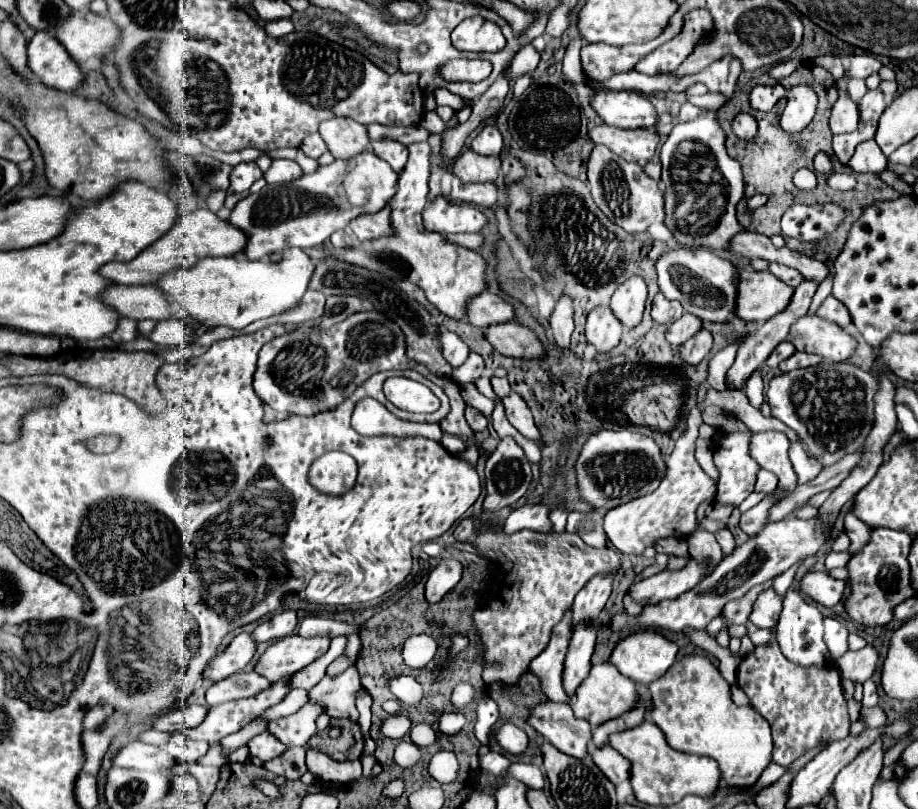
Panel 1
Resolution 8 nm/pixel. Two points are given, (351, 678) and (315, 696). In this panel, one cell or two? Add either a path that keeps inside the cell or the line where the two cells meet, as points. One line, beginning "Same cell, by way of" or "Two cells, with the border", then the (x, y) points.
Same cell, by way of (334, 696)

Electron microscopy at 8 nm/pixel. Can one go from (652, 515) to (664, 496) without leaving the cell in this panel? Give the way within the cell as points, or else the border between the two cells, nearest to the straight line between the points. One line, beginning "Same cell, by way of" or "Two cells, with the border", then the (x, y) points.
Same cell, by way of (656, 506)

